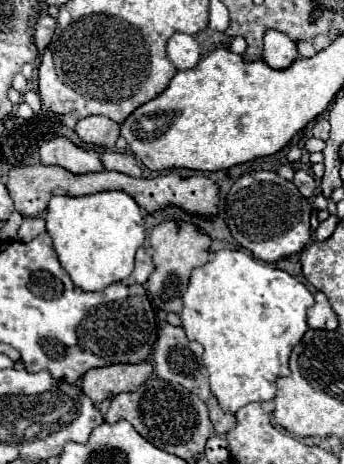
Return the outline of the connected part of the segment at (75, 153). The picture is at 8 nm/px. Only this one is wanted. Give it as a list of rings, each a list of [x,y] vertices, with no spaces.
[[[57,136],[49,142],[43,142],[39,148],[39,158],[41,164],[61,166],[73,174],[89,174],[103,170],[103,164],[95,150],[85,150],[65,136]]]

